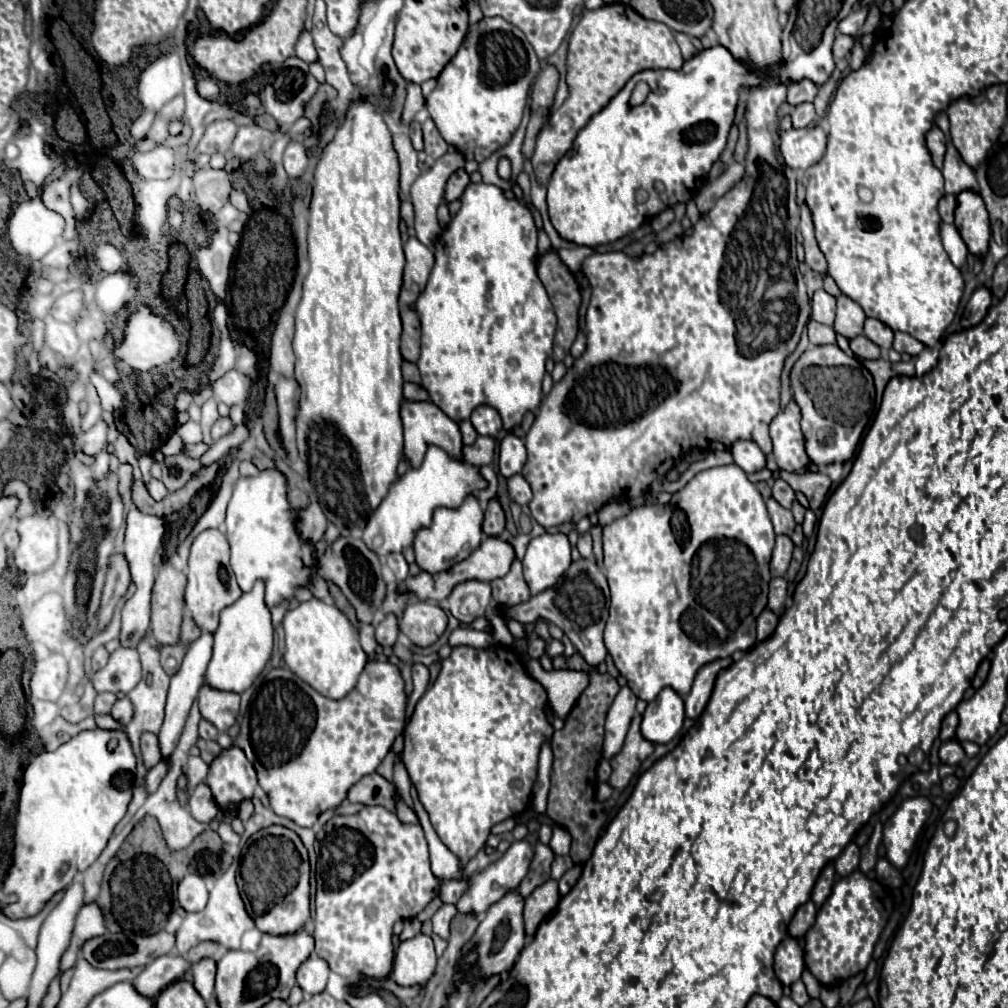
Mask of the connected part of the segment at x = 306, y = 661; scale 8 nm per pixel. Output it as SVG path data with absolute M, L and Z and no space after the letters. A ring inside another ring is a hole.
M319 598L301 602L297 608L291 608L285 614L283 630L287 642L283 660L287 668L295 672L303 682L333 700L343 698L347 692L351 692L351 688L355 688L357 678L369 660L359 646L357 630L337 606L325 604Z

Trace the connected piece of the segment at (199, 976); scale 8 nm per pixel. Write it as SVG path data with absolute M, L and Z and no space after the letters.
M203 958L197 964L193 964L193 984L197 992L203 996L207 1004L214 998L215 992L215 960Z

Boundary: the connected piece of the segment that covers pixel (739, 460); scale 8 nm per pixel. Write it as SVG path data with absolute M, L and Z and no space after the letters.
M739 440L731 446L731 454L735 458L735 464L739 468L743 468L747 474L765 468L765 454L759 450L759 446L755 442Z

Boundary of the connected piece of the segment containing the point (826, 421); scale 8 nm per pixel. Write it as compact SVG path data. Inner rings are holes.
M827 344L825 348L809 348L797 360L791 370L791 382L793 396L801 406L801 428L811 462L817 466L827 466L831 462L851 460L864 436L863 428L867 428L873 414L875 386L871 374L859 360L837 348L837 344Z

